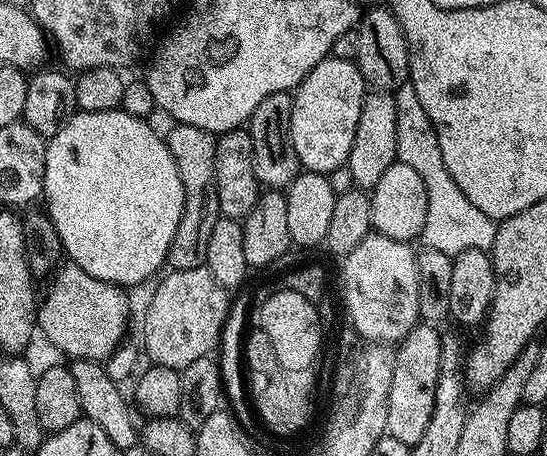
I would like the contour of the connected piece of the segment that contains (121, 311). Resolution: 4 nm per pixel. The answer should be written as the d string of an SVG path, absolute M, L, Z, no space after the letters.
M72 261L62 262L57 270L53 272L48 283L49 288L46 289L45 295L43 291L37 308L37 326L40 334L45 334L46 341L55 350L69 355L70 360L107 360L126 338L124 335L125 326L129 323L129 299L125 295L128 294L114 283L99 281L99 277L91 277L91 273L79 269L79 265L75 265Z

